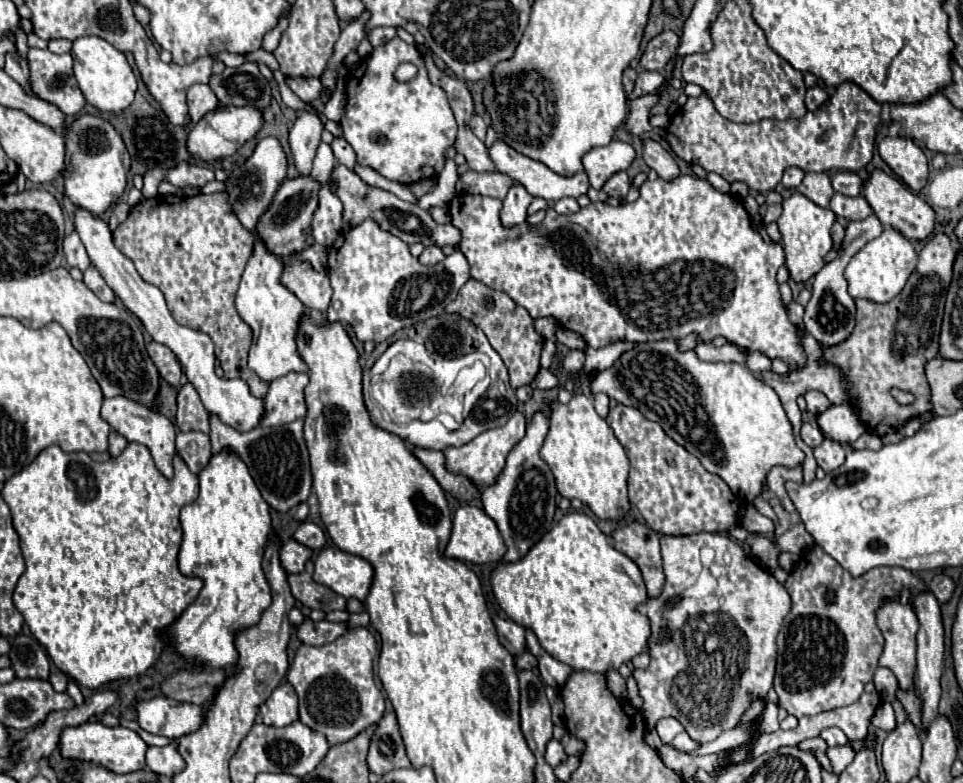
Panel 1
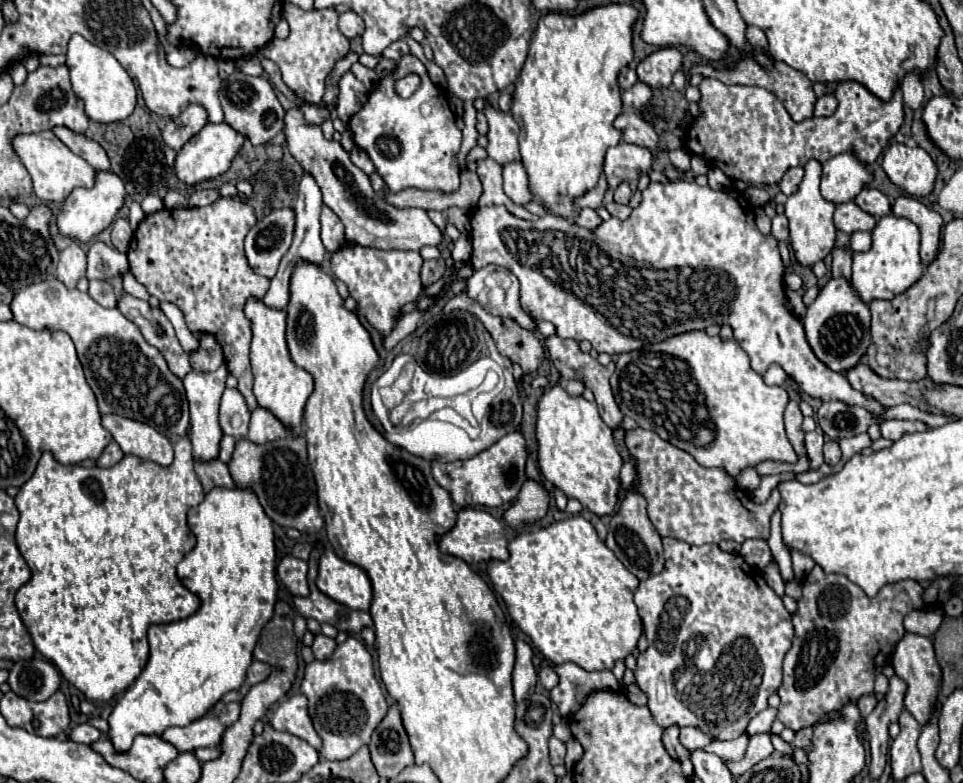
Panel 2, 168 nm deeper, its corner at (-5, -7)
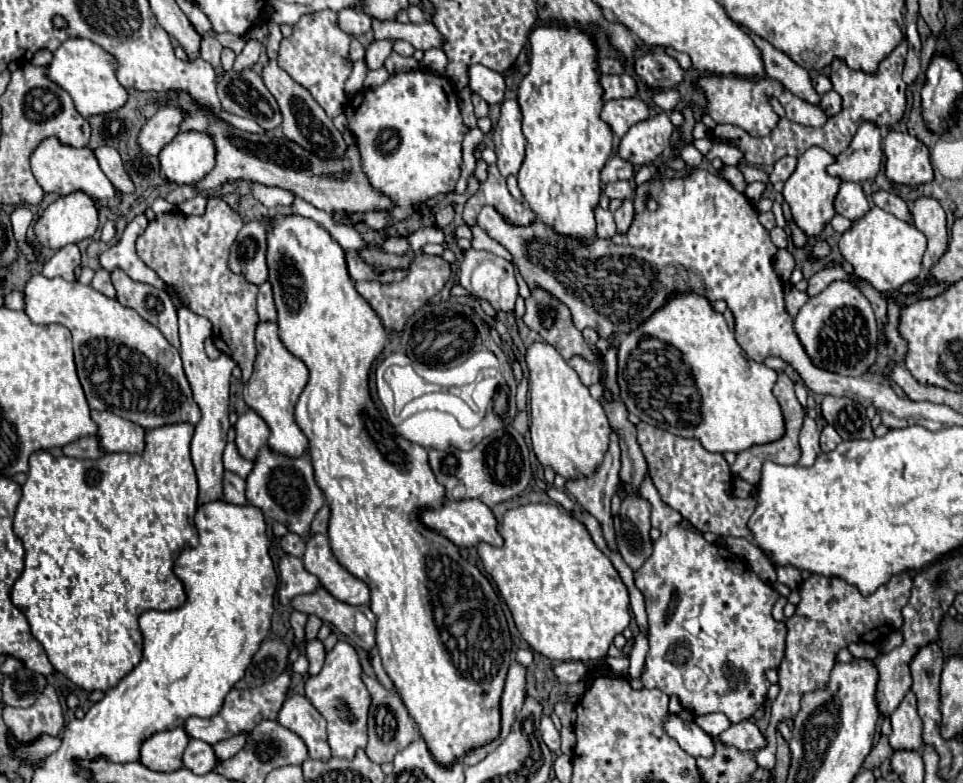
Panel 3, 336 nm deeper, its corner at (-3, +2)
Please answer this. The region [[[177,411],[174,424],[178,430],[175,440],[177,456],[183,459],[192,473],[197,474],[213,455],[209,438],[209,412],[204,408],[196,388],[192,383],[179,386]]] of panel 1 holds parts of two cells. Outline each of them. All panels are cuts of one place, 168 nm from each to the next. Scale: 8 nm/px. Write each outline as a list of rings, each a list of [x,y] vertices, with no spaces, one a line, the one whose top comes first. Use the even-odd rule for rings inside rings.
[[[192,383],[179,386],[174,424],[178,431],[200,431],[209,434],[209,412],[204,408]]]
[[[178,431],[175,440],[177,456],[183,459],[192,473],[197,474],[208,463],[211,450],[209,434],[200,431]]]

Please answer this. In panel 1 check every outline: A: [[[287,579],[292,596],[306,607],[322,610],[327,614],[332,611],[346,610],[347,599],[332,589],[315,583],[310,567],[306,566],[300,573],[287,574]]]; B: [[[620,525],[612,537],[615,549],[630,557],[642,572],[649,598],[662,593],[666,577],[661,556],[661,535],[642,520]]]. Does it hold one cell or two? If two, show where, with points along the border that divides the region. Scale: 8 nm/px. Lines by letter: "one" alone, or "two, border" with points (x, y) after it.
A: one
B: one

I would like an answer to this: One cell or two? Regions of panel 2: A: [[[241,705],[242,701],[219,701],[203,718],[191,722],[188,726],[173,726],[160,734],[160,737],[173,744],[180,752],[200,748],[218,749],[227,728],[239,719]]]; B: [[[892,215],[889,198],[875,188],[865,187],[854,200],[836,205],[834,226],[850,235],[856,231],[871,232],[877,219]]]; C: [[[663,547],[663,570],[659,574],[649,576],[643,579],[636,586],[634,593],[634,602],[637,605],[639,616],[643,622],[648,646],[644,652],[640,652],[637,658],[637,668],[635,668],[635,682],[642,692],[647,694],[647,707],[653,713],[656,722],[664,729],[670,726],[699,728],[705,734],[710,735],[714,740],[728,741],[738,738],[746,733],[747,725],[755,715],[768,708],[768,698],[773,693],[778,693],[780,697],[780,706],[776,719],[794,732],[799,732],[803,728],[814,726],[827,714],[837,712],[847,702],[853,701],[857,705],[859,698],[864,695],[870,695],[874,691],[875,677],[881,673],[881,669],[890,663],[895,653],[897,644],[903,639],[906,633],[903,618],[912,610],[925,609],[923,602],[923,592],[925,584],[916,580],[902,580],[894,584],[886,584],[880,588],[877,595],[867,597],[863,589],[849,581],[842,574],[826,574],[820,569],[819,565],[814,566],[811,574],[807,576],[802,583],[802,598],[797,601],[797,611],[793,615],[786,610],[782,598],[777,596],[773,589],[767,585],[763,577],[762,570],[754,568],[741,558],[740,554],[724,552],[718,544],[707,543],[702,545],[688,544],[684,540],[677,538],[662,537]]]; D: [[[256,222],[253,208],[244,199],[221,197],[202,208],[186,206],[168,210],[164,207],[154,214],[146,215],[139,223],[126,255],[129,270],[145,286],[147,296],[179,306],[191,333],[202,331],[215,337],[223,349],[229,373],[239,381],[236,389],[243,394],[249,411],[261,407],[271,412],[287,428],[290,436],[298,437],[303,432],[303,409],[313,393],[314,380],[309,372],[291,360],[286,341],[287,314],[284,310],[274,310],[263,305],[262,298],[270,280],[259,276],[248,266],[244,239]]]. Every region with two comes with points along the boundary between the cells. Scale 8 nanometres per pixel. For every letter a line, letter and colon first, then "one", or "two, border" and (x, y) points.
A: one
B: two, border (854, 200), (865, 210), (876, 219)
C: two, border (792, 615), (793, 636), (791, 645), (782, 660), (782, 680), (777, 688), (778, 692)
D: two, border (261, 300), (253, 297), (243, 308), (245, 317), (251, 324), (251, 389), (258, 406)

